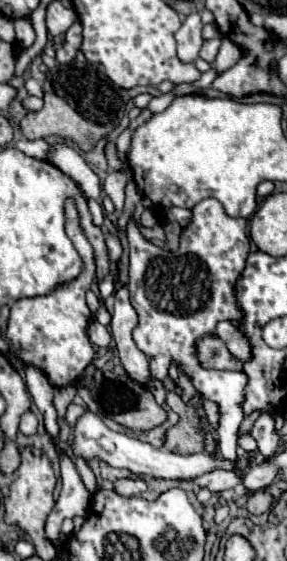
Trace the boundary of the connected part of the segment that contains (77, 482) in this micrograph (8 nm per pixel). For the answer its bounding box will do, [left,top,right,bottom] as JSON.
[47,455,91,541]

